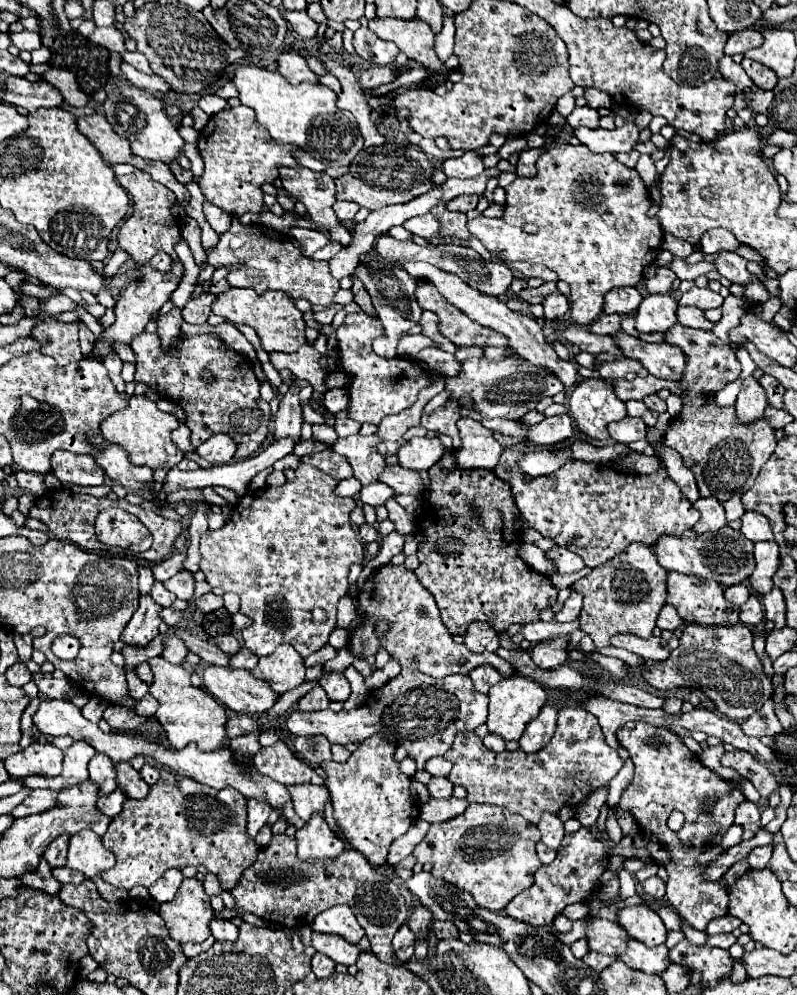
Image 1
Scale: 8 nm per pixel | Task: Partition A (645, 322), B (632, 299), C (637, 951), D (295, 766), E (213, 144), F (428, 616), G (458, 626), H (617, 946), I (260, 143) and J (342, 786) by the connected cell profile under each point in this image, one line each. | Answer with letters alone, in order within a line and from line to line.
A
B
C
D
E I
F
G
H
J

